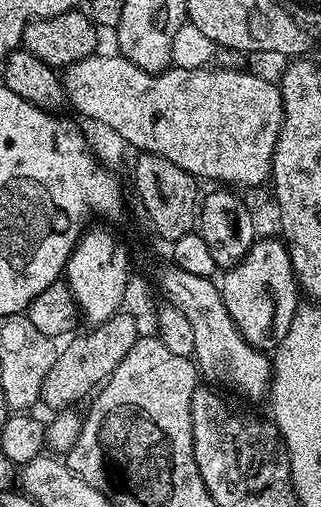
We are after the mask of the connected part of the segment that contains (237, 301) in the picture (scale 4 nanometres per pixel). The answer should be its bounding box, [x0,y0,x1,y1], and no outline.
[221,238,301,350]

